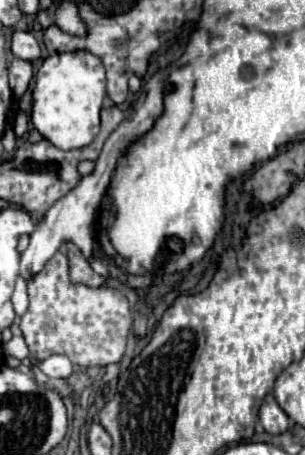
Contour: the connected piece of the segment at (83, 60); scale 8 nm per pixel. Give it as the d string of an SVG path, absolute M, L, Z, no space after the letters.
M66 52L48 56L36 72L30 122L56 148L74 150L86 146L100 128L100 108L106 96L106 76L100 58L90 52Z

